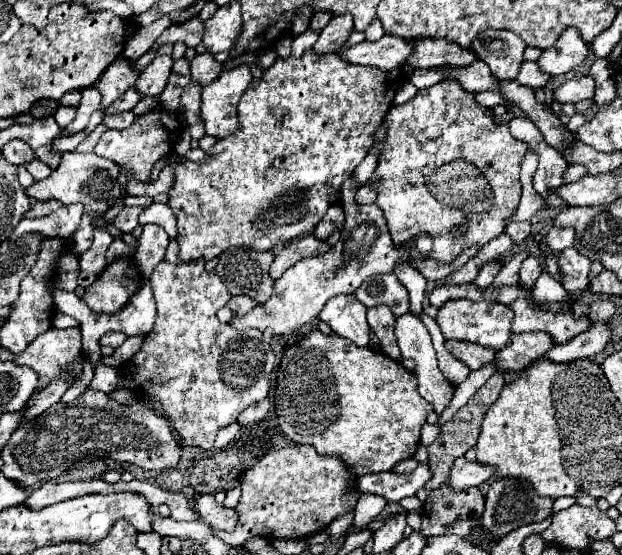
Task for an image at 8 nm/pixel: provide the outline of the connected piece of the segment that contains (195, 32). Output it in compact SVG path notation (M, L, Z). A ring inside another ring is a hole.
M198 18L188 20L186 24L172 24L168 30L164 30L164 34L152 44L152 50L164 46L164 44L176 44L176 42L184 42L188 48L196 48L202 40L202 30L204 30L204 22Z

